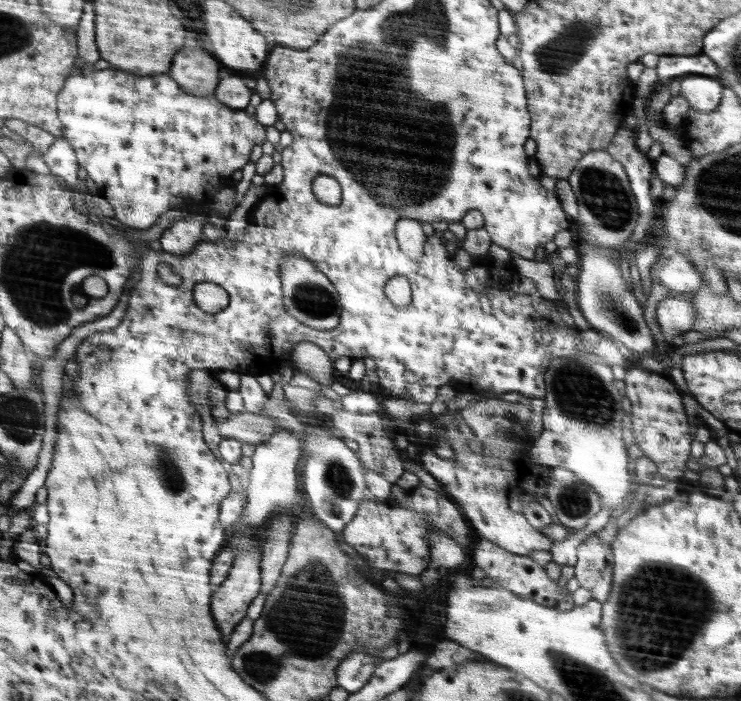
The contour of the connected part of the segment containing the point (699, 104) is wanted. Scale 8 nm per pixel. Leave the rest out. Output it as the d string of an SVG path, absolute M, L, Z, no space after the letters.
M688 76L680 78L680 95L688 99L690 108L700 112L712 112L722 100L724 85L718 79L708 76Z

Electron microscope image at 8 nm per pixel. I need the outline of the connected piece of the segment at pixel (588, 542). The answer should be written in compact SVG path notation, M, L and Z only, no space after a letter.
M597 532L588 533L588 536L578 546L577 562L574 564L574 578L582 588L590 591L594 599L601 603L608 600L612 592L612 574L614 570L614 559L611 545L597 536Z

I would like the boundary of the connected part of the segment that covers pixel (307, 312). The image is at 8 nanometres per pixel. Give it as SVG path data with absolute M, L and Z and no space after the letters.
M290 252L281 266L281 279L284 283L285 307L290 315L301 320L312 330L336 329L340 316L338 293L329 277L302 254Z

